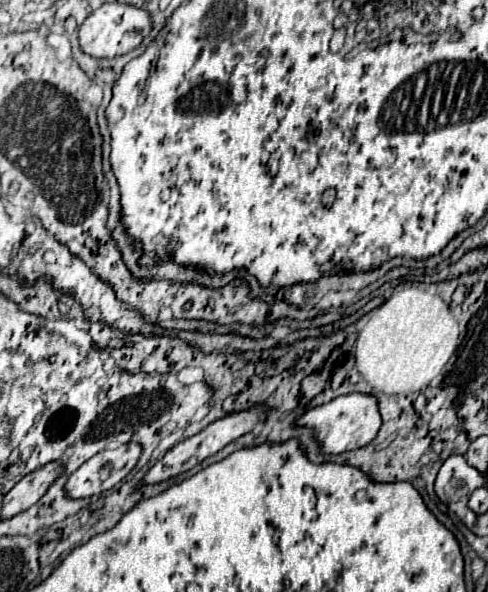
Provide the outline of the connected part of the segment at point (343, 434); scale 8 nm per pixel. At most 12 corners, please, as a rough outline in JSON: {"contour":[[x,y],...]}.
{"contour":[[338,396],[296,418],[322,454],[370,444],[380,430],[374,396]]}

